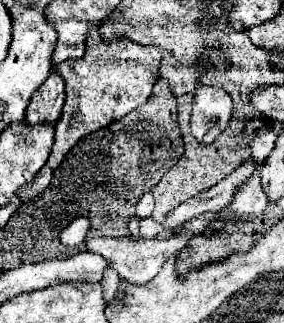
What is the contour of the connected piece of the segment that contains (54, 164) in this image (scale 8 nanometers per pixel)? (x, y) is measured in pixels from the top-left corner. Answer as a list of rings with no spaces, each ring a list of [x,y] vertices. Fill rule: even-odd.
[[[92,30],[86,40],[86,54],[78,60],[66,60],[62,64],[56,64],[56,72],[66,82],[66,108],[62,110],[62,120],[56,124],[56,136],[54,146],[50,152],[48,162],[42,166],[42,172],[30,180],[30,184],[24,184],[16,194],[20,202],[32,200],[36,194],[40,194],[52,180],[54,170],[60,166],[68,150],[86,134],[100,130],[114,120],[120,120],[128,112],[142,106],[148,96],[152,94],[152,86],[158,80],[158,68],[162,60],[164,50],[158,46],[140,46],[132,40],[112,40],[110,44],[104,44],[98,30]]]

